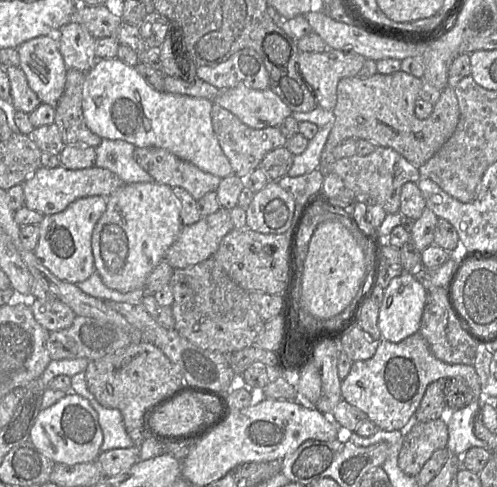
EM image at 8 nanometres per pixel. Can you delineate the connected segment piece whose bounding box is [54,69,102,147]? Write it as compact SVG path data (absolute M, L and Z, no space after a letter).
M76 69L67 71L63 94L55 108L54 124L58 127L62 141L67 145L97 147L102 138L85 124L82 99L86 72Z

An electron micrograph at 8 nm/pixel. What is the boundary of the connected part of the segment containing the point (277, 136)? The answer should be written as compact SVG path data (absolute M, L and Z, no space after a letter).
M213 104L211 118L215 136L231 165L232 174L239 178L258 168L260 162L268 152L285 146L287 138L278 127L264 129L251 128L230 111L217 104Z

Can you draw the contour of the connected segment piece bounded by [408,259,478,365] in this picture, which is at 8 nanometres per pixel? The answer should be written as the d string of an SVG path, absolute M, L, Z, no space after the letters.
M451 259L436 268L422 266L416 271L408 273L411 273L427 291L419 333L427 341L432 354L448 364L473 365L478 343L460 327L448 305L443 289L456 262Z

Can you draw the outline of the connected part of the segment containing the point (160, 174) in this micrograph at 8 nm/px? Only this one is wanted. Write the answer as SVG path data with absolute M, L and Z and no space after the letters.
M136 147L133 159L155 182L186 190L196 201L216 191L221 179L206 173L169 151L158 147Z

